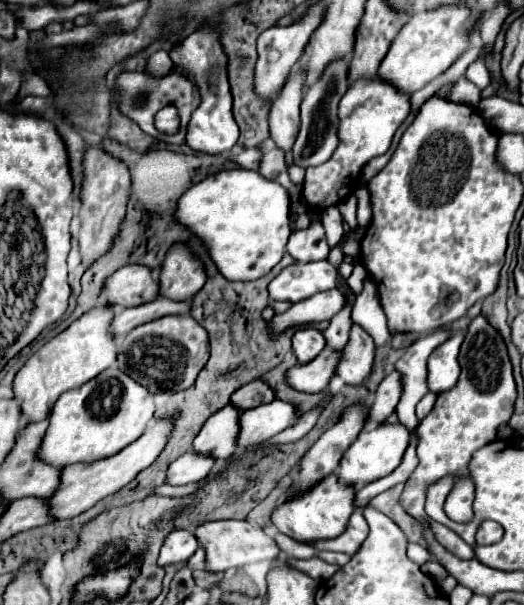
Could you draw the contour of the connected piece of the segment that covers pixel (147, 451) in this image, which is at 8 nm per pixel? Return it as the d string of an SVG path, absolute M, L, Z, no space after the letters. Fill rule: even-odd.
M158 419L152 421L148 425L148 429L144 431L144 435L134 441L132 445L128 445L126 449L122 449L120 453L108 457L108 459L100 459L94 463L78 463L78 465L70 465L60 473L60 485L56 487L56 491L48 497L48 507L50 507L50 517L52 519L72 519L84 511L88 511L90 507L94 507L100 499L116 493L118 489L122 489L124 485L128 485L142 469L146 469L150 463L154 463L154 459L160 455L160 451L164 449L168 437L170 437L170 421L166 419Z

